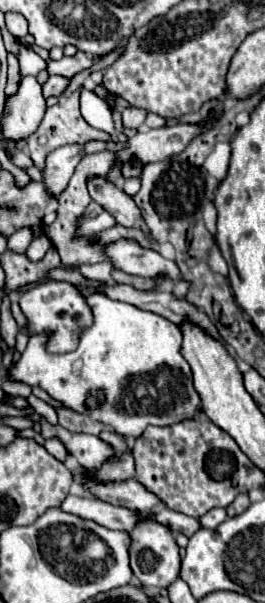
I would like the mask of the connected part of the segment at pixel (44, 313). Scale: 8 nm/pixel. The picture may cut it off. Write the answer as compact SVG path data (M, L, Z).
M51 280L47 284L41 284L41 286L25 292L19 298L19 306L29 320L29 334L37 334L37 332L45 332L45 330L53 332L49 346L47 346L49 352L69 352L69 350L73 350L77 346L75 330L79 326L91 324L91 308L87 306L85 298L77 292L77 288L69 282Z

